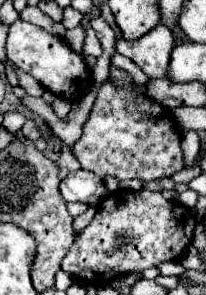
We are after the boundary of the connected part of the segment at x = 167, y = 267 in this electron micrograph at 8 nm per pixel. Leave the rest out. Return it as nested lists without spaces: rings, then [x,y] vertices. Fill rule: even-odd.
[[[177,260],[177,262],[163,262],[157,270],[161,276],[177,276],[177,274],[185,272],[185,266]]]

